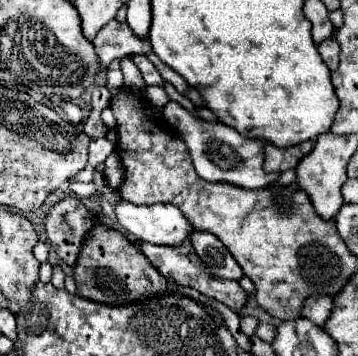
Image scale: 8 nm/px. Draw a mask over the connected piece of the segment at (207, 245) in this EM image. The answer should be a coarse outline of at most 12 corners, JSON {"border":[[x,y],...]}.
{"border":[[190,234],[196,254],[214,276],[240,280],[238,262],[214,234]]}

